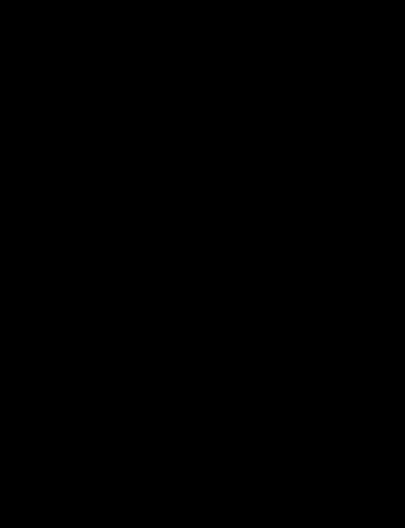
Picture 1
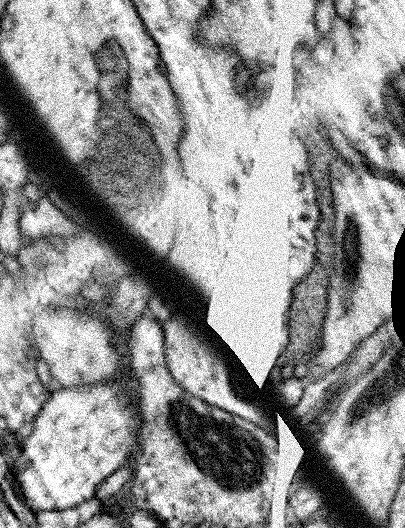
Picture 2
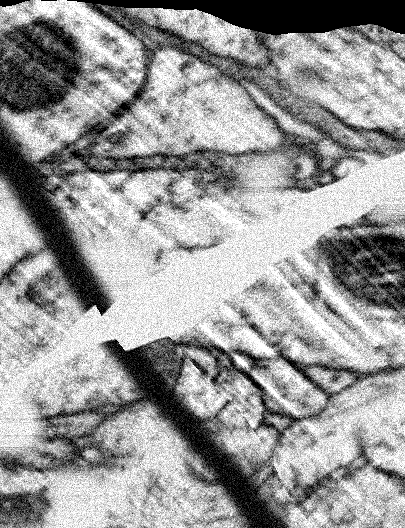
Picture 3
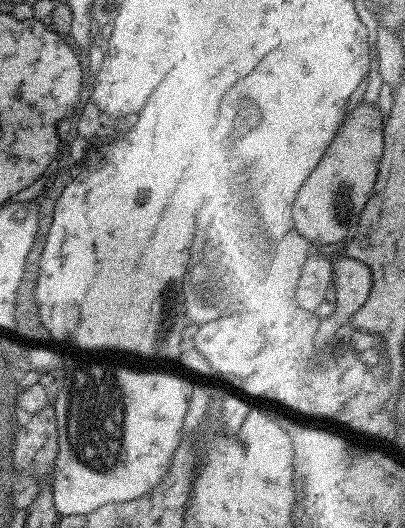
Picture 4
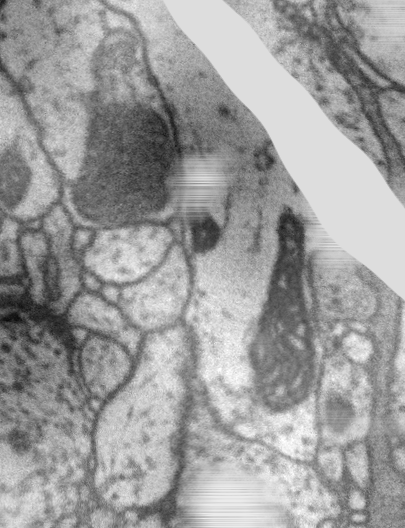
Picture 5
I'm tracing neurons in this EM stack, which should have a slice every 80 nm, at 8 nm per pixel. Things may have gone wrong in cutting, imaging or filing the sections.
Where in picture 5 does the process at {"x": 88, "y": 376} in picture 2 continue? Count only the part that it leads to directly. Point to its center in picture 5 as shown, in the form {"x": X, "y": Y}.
{"x": 105, "y": 365}

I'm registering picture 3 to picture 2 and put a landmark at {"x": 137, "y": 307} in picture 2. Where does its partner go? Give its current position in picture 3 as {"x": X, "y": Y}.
{"x": 333, "y": 406}

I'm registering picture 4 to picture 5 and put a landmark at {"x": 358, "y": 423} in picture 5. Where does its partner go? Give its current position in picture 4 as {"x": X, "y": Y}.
{"x": 15, "y": 469}

